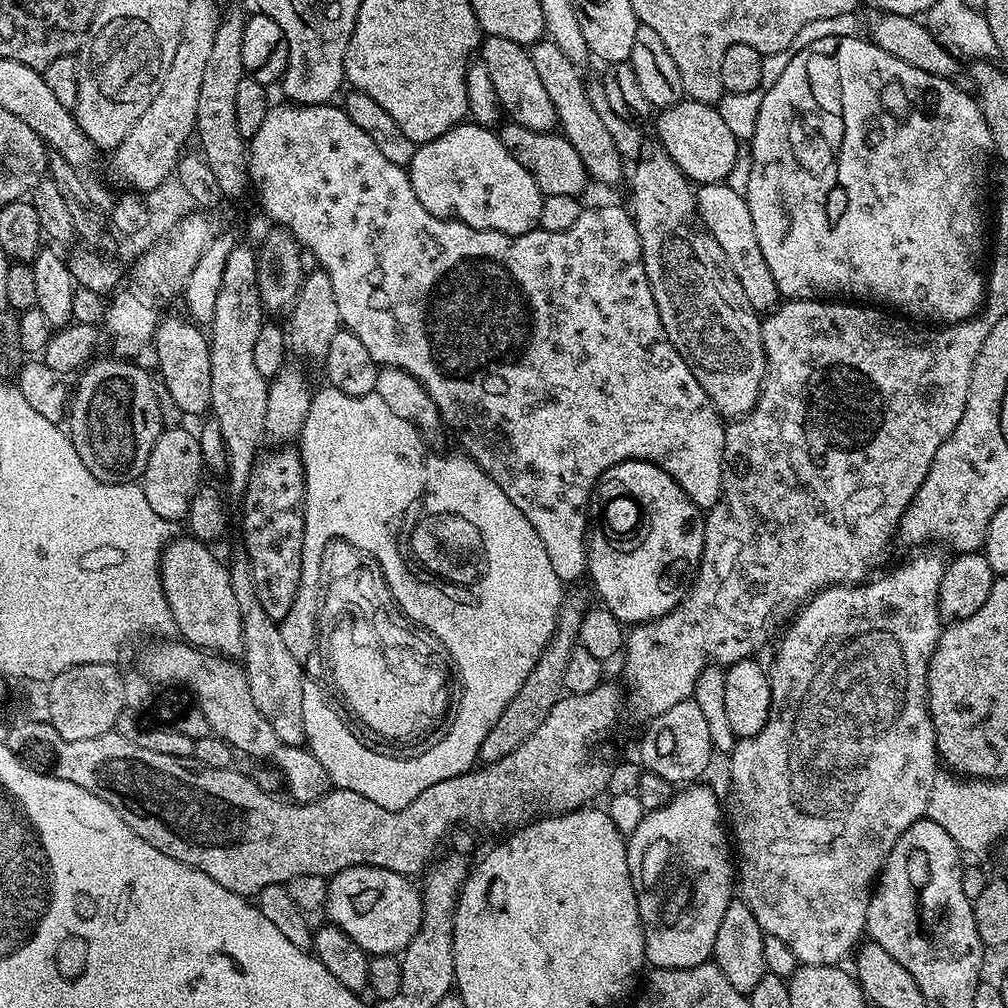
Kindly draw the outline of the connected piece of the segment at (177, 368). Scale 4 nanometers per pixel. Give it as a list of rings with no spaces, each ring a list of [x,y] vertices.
[[[170,316],[161,319],[154,337],[156,364],[160,367],[158,379],[166,382],[166,390],[170,390],[174,403],[178,405],[178,410],[184,412],[185,417],[203,417],[211,406],[209,337],[205,329],[197,326],[191,319],[179,320],[176,316]]]

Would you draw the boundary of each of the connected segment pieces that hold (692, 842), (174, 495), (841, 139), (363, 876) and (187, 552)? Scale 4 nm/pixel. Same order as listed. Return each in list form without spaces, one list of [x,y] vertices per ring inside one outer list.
[[[693,782],[681,787],[666,806],[645,812],[638,830],[627,837],[628,869],[636,887],[640,921],[644,924],[644,955],[652,968],[689,968],[712,960],[718,926],[726,906],[734,899],[734,856],[725,824],[721,797],[719,800],[715,790],[707,788],[704,782]]]
[[[181,426],[161,431],[158,442],[154,442],[154,450],[150,450],[144,475],[138,481],[142,494],[146,494],[146,502],[150,502],[150,510],[154,510],[158,518],[173,522],[183,521],[187,517],[190,502],[202,487],[200,475],[206,472],[200,437],[195,431],[187,432],[186,429]]]
[[[831,36],[814,42],[796,54],[790,66],[782,70],[782,78],[764,93],[758,110],[758,126],[754,126],[750,141],[752,169],[748,172],[746,187],[750,218],[754,218],[754,234],[758,234],[762,258],[766,258],[770,274],[774,274],[781,297],[790,300],[831,301],[839,298],[844,302],[863,302],[868,306],[895,310],[916,322],[935,322],[940,326],[969,320],[981,311],[986,291],[983,204],[984,191],[988,188],[988,163],[994,160],[990,126],[986,126],[986,118],[971,91],[964,91],[951,80],[900,61],[871,39],[860,39]]]
[[[350,866],[346,870],[336,873],[328,880],[328,897],[323,906],[323,911],[328,912],[327,919],[342,930],[362,950],[368,953],[369,957],[386,956],[401,951],[402,941],[405,937],[412,936],[418,930],[420,921],[418,919],[418,908],[415,903],[404,904],[392,912],[392,880],[397,879],[394,870],[382,870],[378,866]]]
[[[190,534],[169,541],[160,560],[160,577],[162,590],[166,594],[166,602],[170,606],[170,614],[175,631],[194,648],[203,648],[205,652],[214,652],[229,658],[243,657],[242,646],[242,614],[238,614],[238,598],[234,598],[234,586],[230,586],[228,564],[220,561],[212,553],[213,549]]]

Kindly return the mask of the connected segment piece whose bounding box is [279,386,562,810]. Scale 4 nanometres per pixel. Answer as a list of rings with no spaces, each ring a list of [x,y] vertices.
[[[327,386],[321,388],[321,392],[317,391],[312,397],[310,410],[306,414],[306,422],[298,437],[298,451],[304,463],[302,578],[298,586],[298,594],[294,598],[294,606],[290,606],[290,614],[286,614],[286,618],[279,621],[279,626],[282,630],[282,638],[290,649],[290,654],[294,654],[297,660],[301,662],[307,661],[314,643],[314,600],[313,597],[312,600],[308,597],[308,584],[313,583],[312,576],[316,572],[316,560],[320,556],[320,547],[324,546],[324,539],[327,536],[348,536],[348,542],[356,540],[356,544],[364,544],[364,550],[371,550],[376,552],[376,556],[380,556],[382,572],[388,572],[388,577],[383,581],[389,596],[398,598],[398,602],[404,604],[404,608],[408,608],[408,612],[412,612],[412,616],[416,616],[416,620],[424,620],[424,624],[428,624],[428,628],[436,628],[436,632],[440,632],[440,636],[444,636],[444,644],[447,648],[452,648],[453,654],[456,655],[456,673],[460,676],[462,689],[460,705],[456,711],[456,716],[452,719],[448,733],[438,742],[434,742],[434,746],[430,746],[430,750],[426,750],[422,754],[401,758],[399,756],[387,756],[374,751],[372,748],[367,748],[344,725],[344,720],[333,705],[322,702],[321,697],[316,694],[313,696],[305,694],[302,698],[302,722],[304,723],[306,747],[309,752],[314,754],[314,758],[318,758],[318,762],[322,762],[322,770],[326,770],[329,781],[335,787],[349,788],[354,790],[354,794],[362,794],[362,798],[370,798],[370,802],[382,806],[382,810],[402,810],[406,806],[410,806],[414,802],[414,798],[418,798],[418,794],[422,794],[422,790],[426,790],[426,786],[434,786],[434,782],[443,782],[446,778],[454,778],[463,772],[472,771],[477,763],[480,747],[483,739],[487,736],[487,732],[494,726],[494,722],[501,717],[507,704],[526,681],[527,675],[534,670],[536,660],[552,639],[562,601],[562,593],[560,594],[562,585],[558,574],[554,574],[554,566],[550,566],[550,557],[546,554],[546,546],[542,546],[542,538],[538,538],[538,530],[534,530],[534,526],[530,526],[530,522],[526,522],[526,514],[522,514],[522,510],[518,510],[518,506],[514,506],[514,502],[510,502],[510,498],[506,498],[502,486],[498,486],[498,482],[494,482],[494,478],[485,474],[475,462],[463,454],[443,456],[442,453],[427,448],[424,445],[425,437],[420,429],[410,422],[406,422],[406,418],[398,418],[398,414],[394,414],[394,410],[390,410],[390,406],[386,406],[386,402],[382,402],[380,396],[375,394],[351,396],[350,394],[342,394],[342,390],[337,388]]]

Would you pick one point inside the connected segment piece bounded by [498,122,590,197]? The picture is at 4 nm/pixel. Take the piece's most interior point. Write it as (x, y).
(557, 168)

